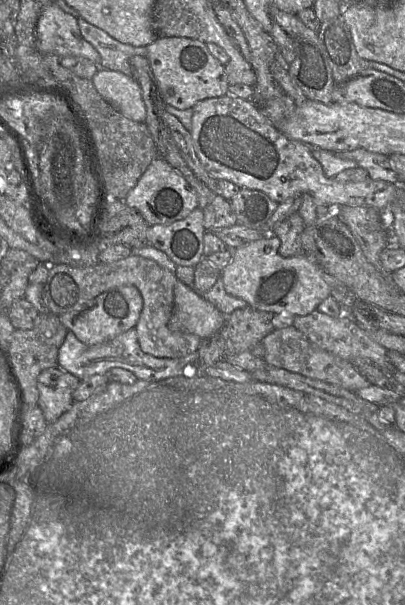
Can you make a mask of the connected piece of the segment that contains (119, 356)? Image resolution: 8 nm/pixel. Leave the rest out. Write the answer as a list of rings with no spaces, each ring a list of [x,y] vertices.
[[[135,328],[112,340],[88,346],[80,342],[72,331],[67,331],[58,351],[58,366],[76,376],[80,381],[95,374],[105,374],[112,368],[122,368],[133,373],[139,380],[165,380],[180,376],[198,364],[198,351],[180,358],[161,358],[143,352],[139,346]]]

